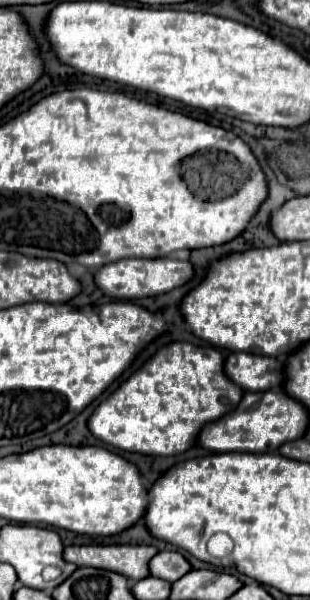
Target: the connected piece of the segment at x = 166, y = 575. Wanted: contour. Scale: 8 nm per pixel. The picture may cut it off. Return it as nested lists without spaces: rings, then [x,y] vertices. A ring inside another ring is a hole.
[[[159,552],[149,562],[149,570],[151,570],[151,576],[177,582],[187,572],[191,572],[191,564],[181,552]]]

